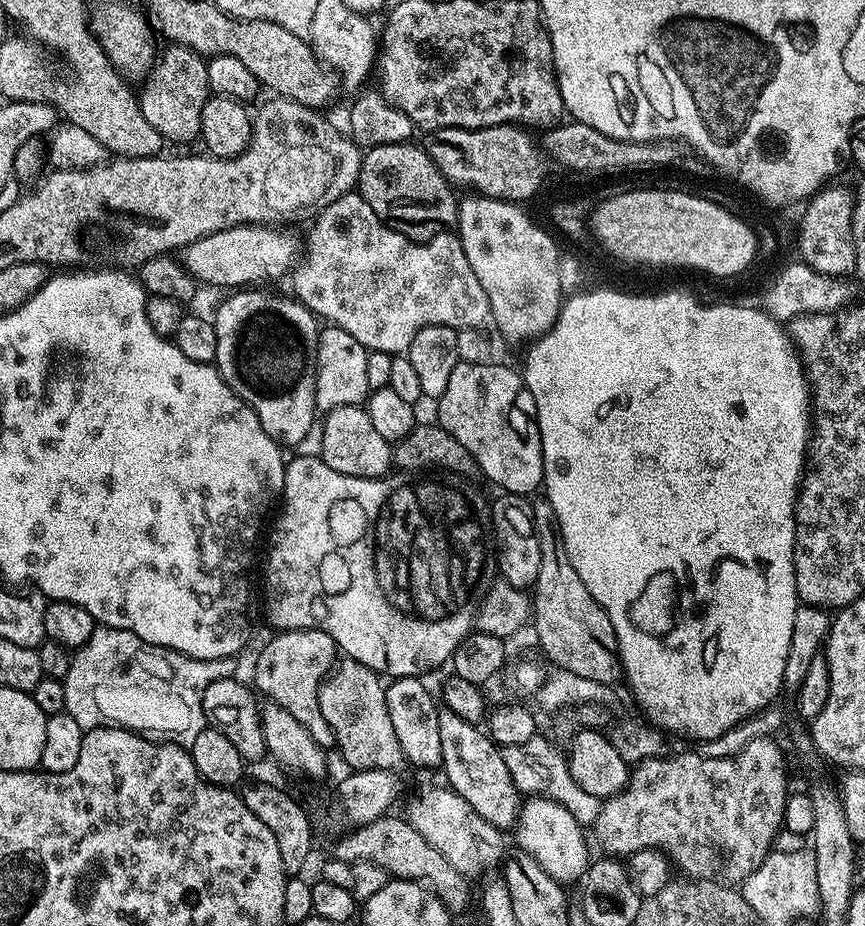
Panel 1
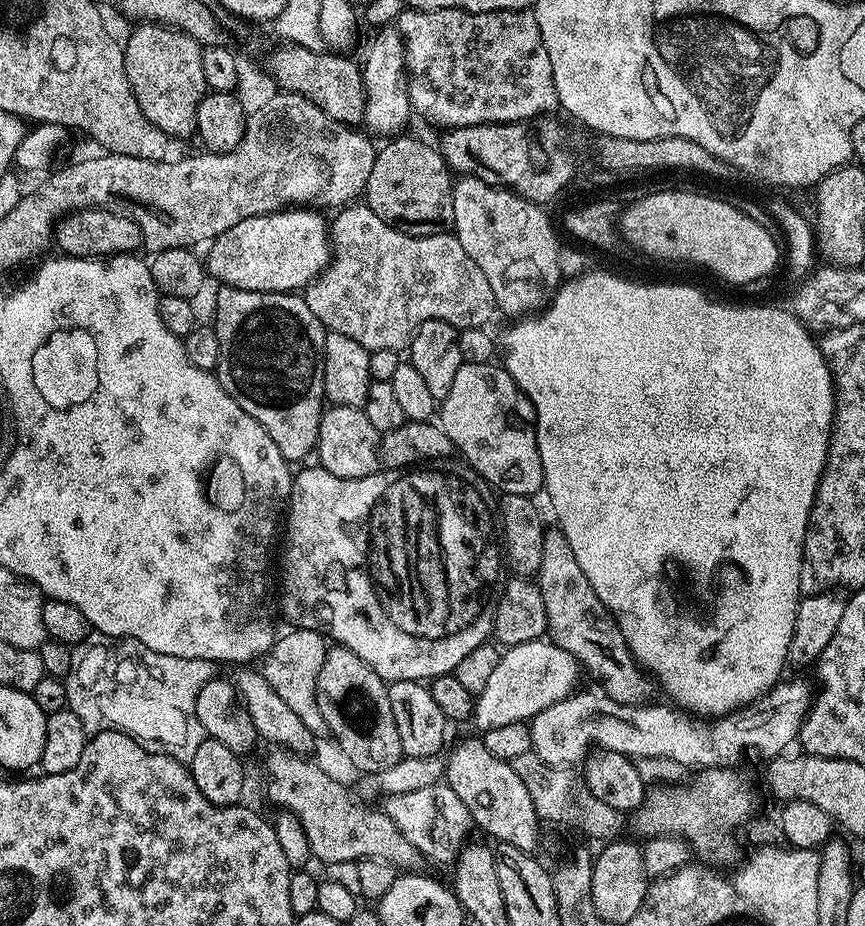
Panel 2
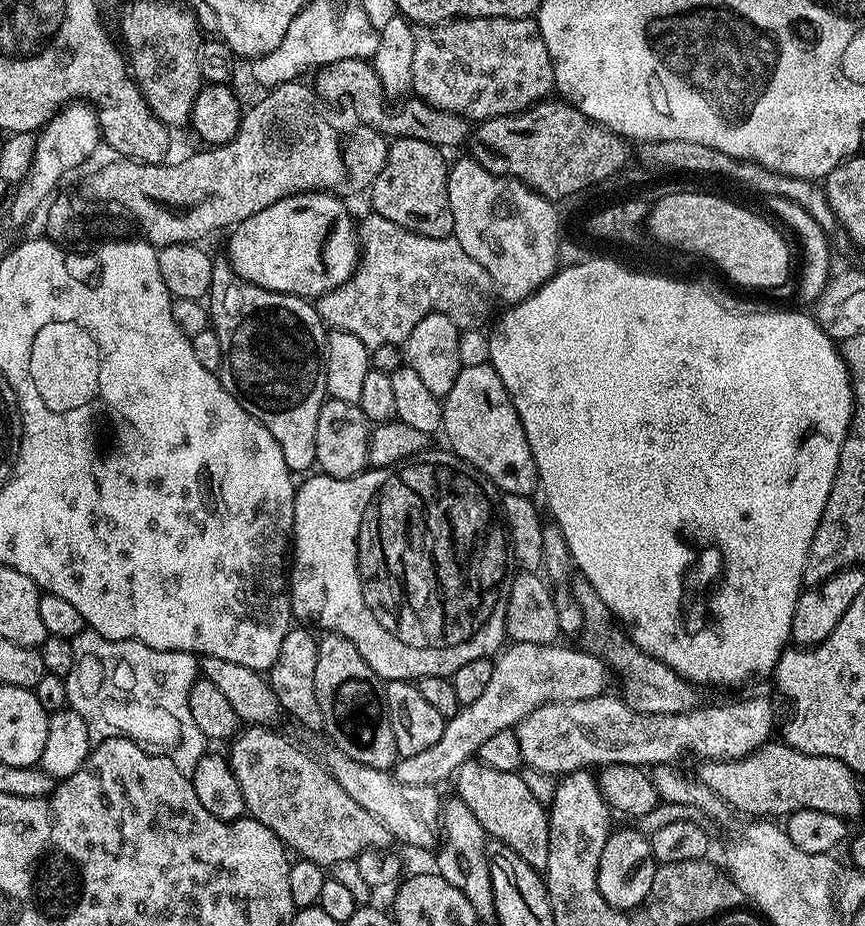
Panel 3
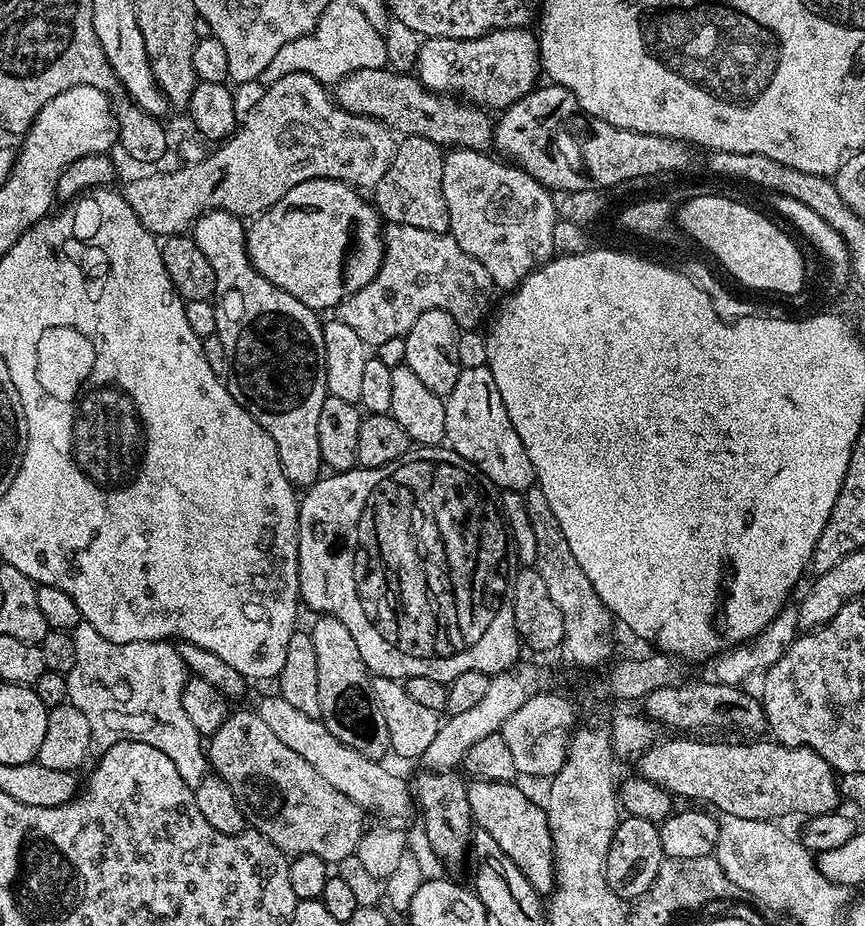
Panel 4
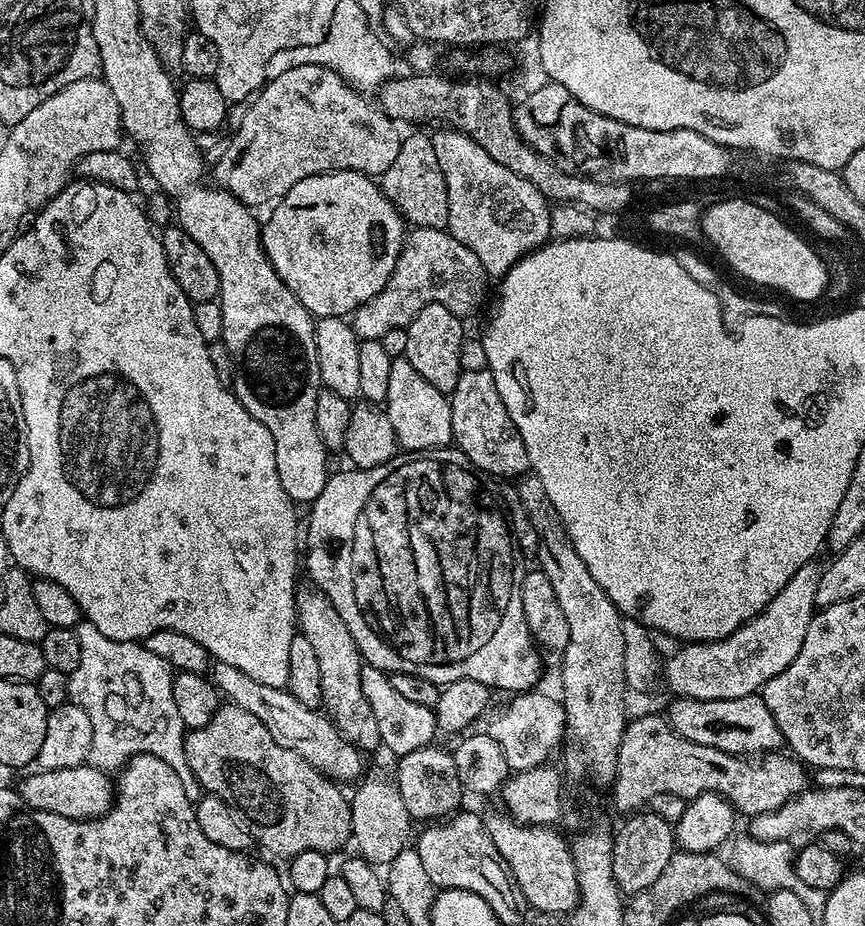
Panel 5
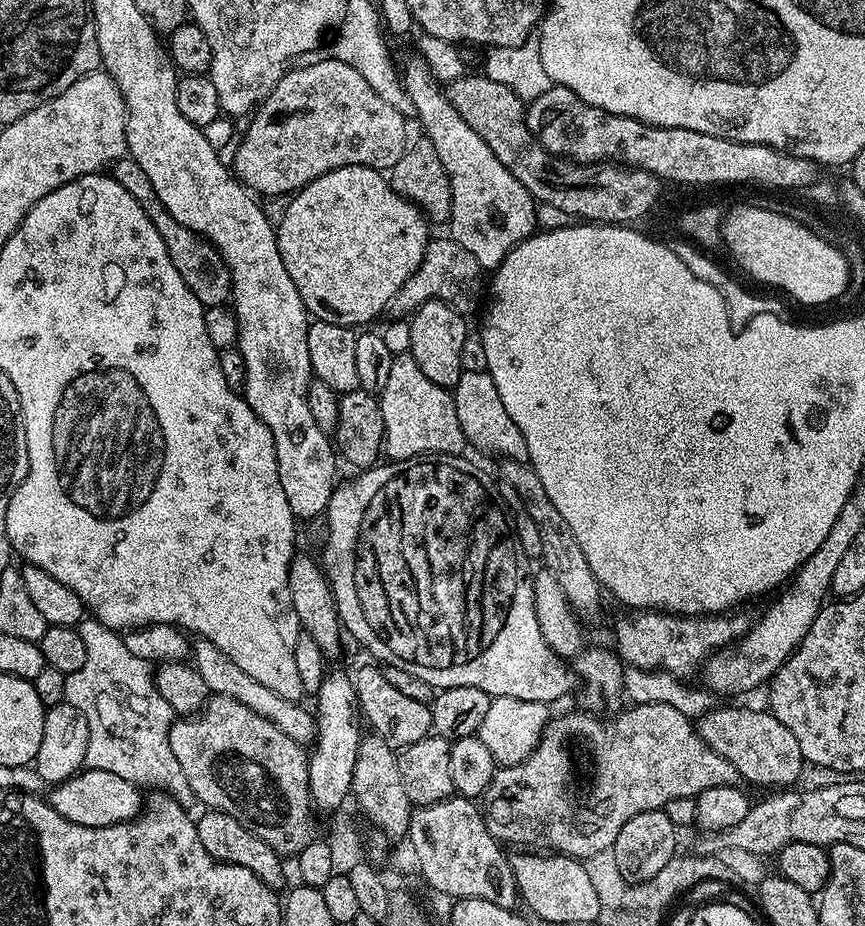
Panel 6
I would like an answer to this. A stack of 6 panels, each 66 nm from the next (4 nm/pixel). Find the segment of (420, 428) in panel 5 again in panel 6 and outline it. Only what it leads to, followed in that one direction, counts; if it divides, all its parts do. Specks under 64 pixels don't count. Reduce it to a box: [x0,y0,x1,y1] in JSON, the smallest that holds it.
[378,354,466,461]

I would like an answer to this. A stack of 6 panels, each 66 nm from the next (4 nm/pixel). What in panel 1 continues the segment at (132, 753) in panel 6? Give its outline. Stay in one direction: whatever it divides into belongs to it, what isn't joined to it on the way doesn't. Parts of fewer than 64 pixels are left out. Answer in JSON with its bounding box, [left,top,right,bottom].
[64,626,233,746]

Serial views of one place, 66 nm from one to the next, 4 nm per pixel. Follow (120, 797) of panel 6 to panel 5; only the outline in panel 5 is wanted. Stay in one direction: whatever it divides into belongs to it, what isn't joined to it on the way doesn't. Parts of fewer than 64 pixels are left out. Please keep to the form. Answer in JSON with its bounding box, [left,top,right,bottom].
[18,762,114,820]

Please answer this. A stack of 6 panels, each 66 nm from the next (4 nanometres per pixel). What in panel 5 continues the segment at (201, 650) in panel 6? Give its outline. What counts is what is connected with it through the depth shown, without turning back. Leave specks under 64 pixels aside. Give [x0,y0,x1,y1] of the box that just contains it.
[210,663,365,782]

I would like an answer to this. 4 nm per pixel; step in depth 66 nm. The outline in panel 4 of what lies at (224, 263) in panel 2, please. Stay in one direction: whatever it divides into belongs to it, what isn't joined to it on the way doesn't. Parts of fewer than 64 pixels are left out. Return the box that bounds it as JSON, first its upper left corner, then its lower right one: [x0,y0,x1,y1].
[246,180,384,309]

